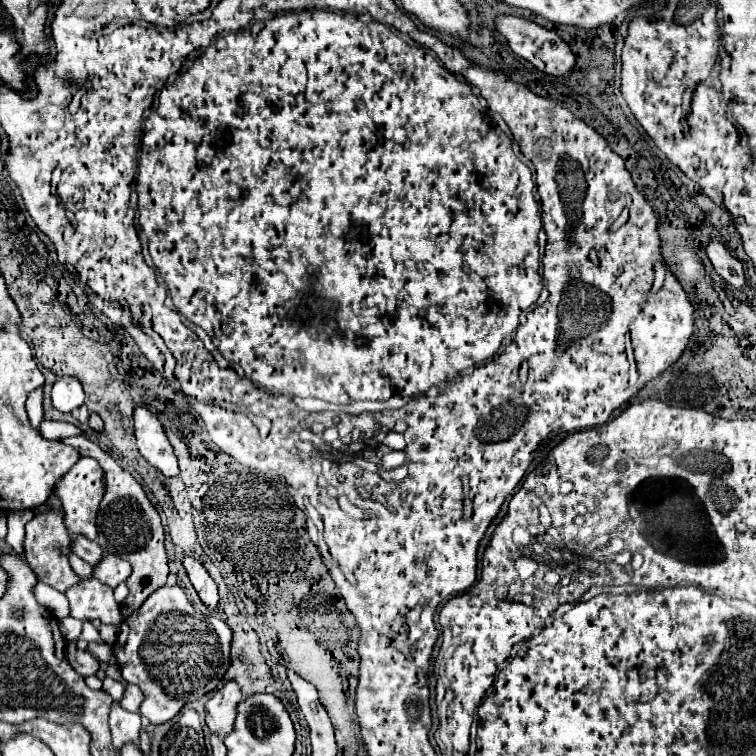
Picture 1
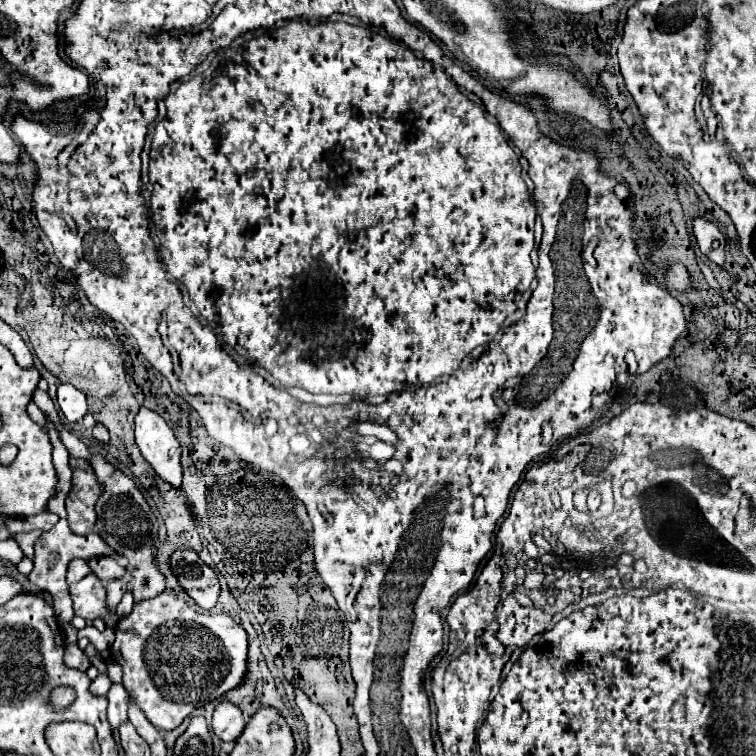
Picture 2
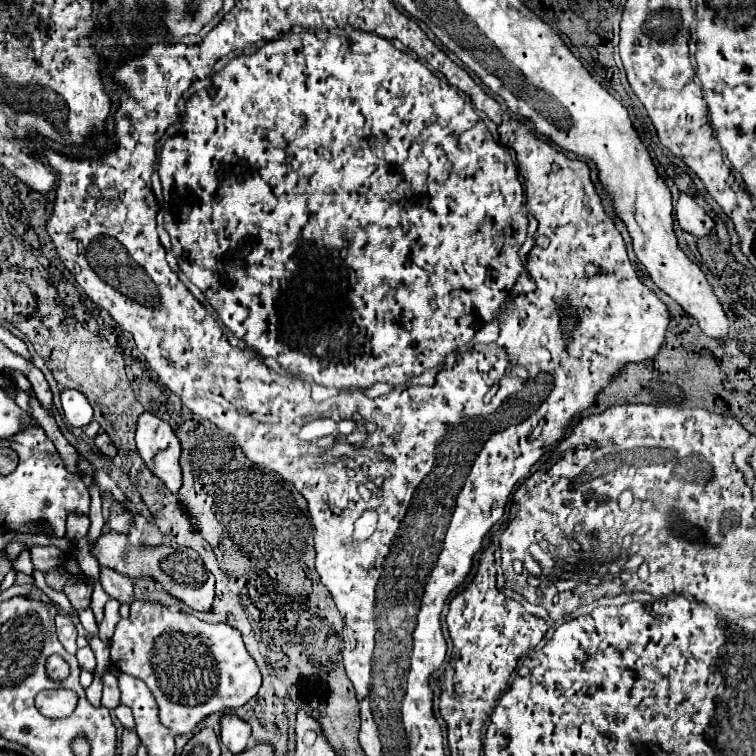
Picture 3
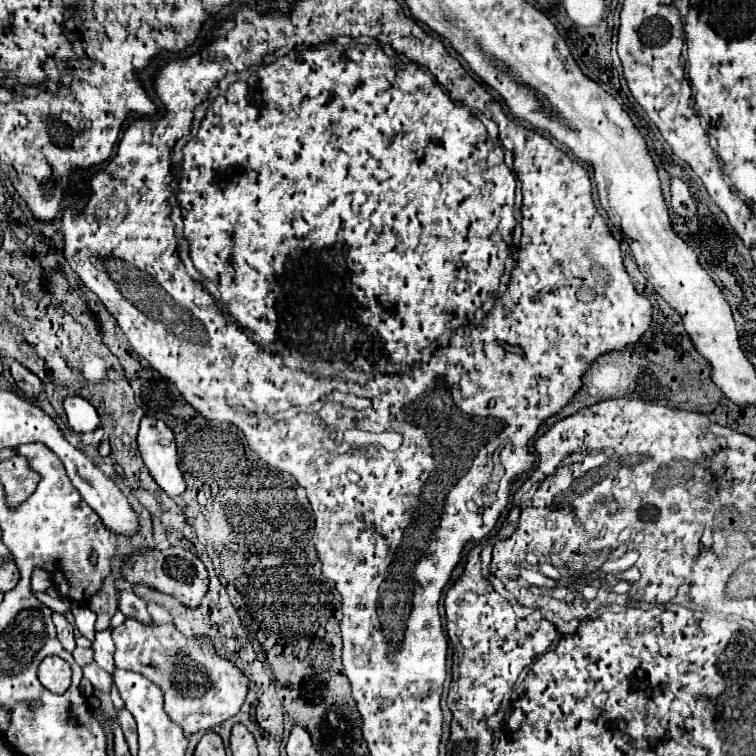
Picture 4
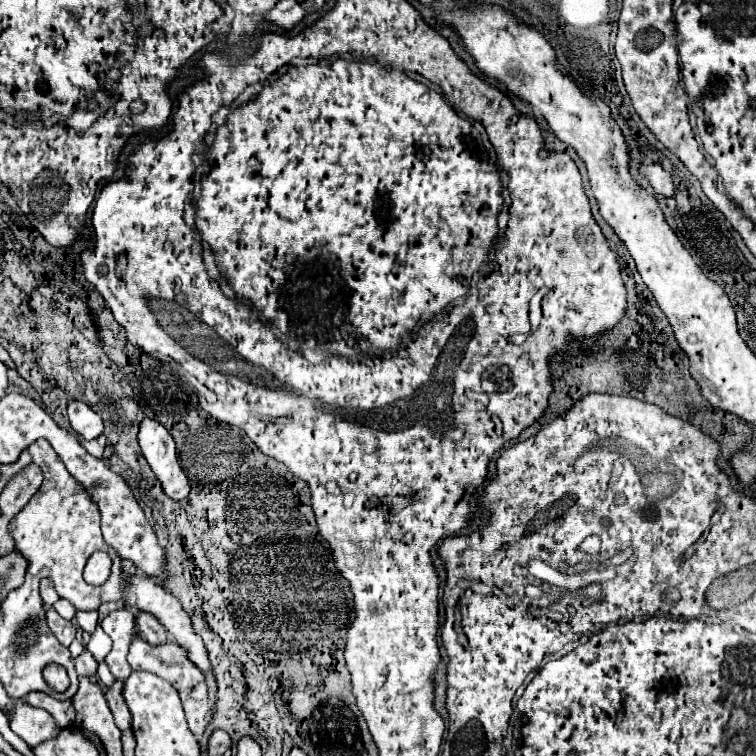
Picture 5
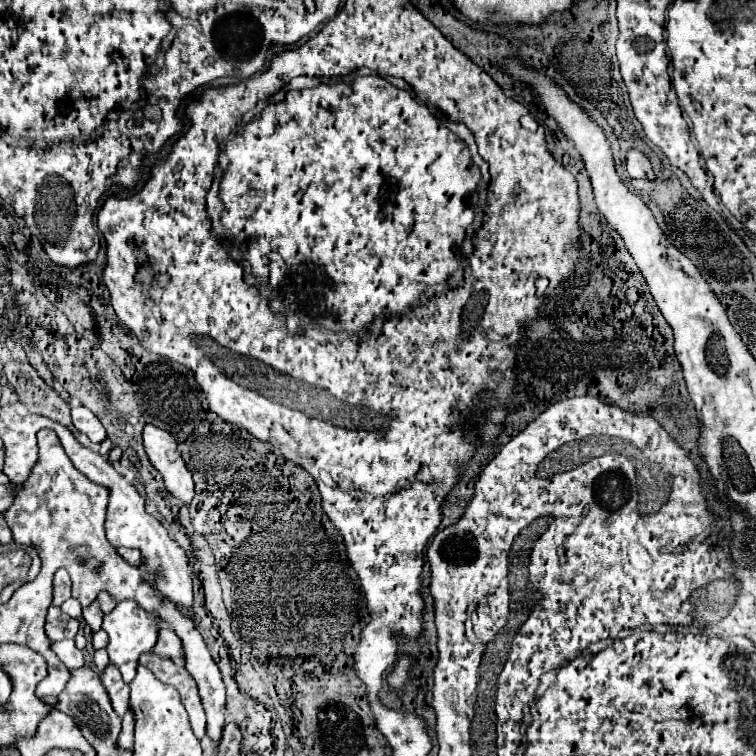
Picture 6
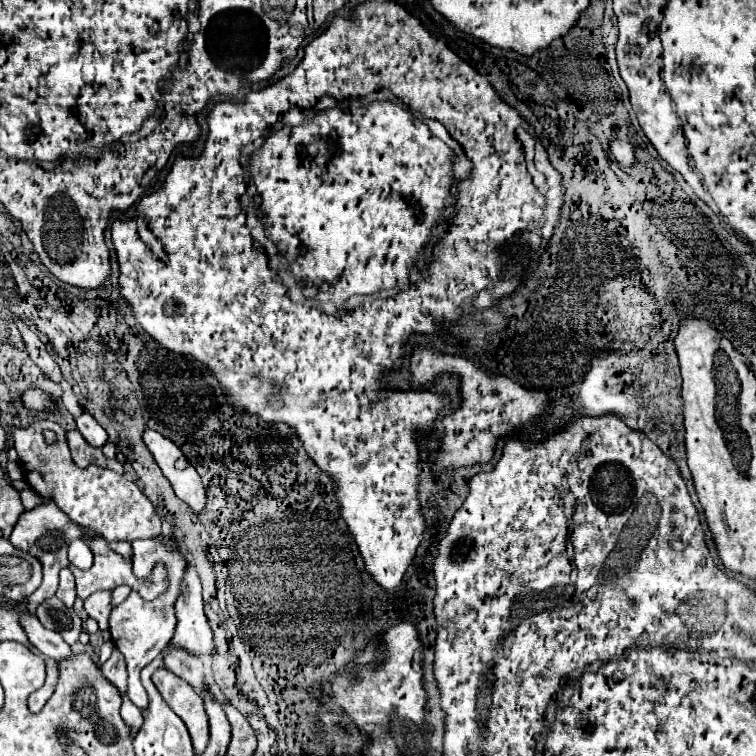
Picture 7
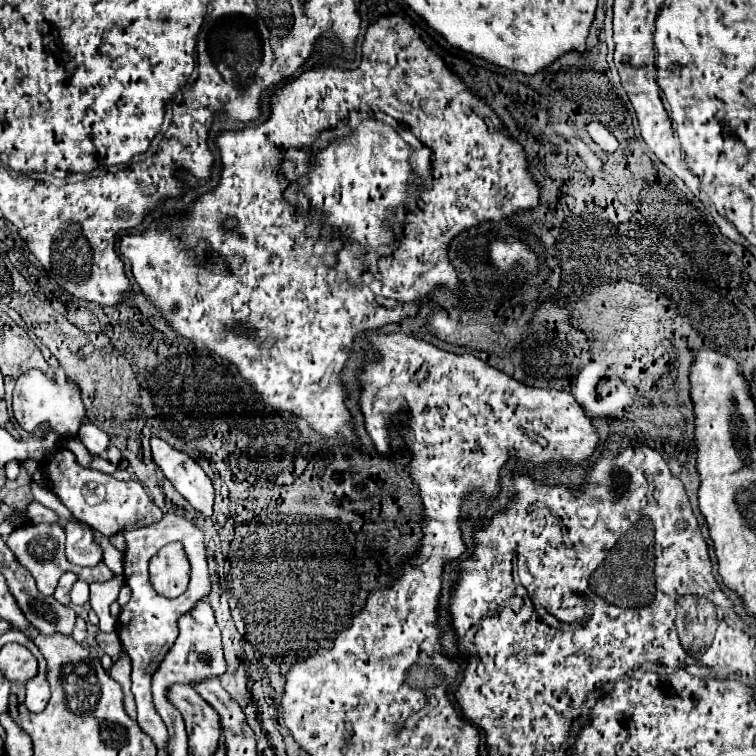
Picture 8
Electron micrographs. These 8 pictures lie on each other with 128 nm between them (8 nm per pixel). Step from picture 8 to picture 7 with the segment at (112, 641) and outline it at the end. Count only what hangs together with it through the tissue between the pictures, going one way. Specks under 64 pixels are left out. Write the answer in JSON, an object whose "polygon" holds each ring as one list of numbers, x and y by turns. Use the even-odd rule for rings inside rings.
{"polygon":[[114,648,110,660,104,662,100,670,102,670,102,674,104,674,112,684,118,686,120,694,126,692,126,678,128,678,128,672,126,672,126,662,124,662,122,652,118,652,118,650]]}

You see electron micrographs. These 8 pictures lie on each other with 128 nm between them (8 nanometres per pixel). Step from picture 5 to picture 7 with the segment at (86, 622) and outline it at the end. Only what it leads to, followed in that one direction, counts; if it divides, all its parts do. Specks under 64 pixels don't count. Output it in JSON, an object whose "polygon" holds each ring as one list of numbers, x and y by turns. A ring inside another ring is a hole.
{"polygon":[[98,590,90,594,84,600,84,610,90,618,96,618,100,624,100,630,108,630,108,616,112,612,112,592,110,590]]}

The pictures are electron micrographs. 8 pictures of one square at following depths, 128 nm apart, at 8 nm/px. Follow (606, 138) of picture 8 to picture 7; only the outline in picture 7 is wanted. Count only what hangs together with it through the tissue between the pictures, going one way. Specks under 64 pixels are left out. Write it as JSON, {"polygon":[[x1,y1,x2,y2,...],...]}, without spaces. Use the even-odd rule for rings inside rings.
{"polygon":[[610,140,610,142,608,142,608,146,610,146,610,152,614,154,616,162,620,162,620,164,624,164,624,166,630,166,630,164,634,164,634,162,636,162,632,144,622,142,622,140]]}

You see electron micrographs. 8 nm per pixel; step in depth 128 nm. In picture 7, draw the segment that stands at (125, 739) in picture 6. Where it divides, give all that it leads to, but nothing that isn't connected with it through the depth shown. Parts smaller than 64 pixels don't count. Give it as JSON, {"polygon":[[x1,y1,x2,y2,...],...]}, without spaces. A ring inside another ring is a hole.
{"polygon":[[128,696,122,698,122,718,124,718,126,724,132,728,132,732,138,732,140,726,144,724,144,716,142,716,142,712,130,702]]}

